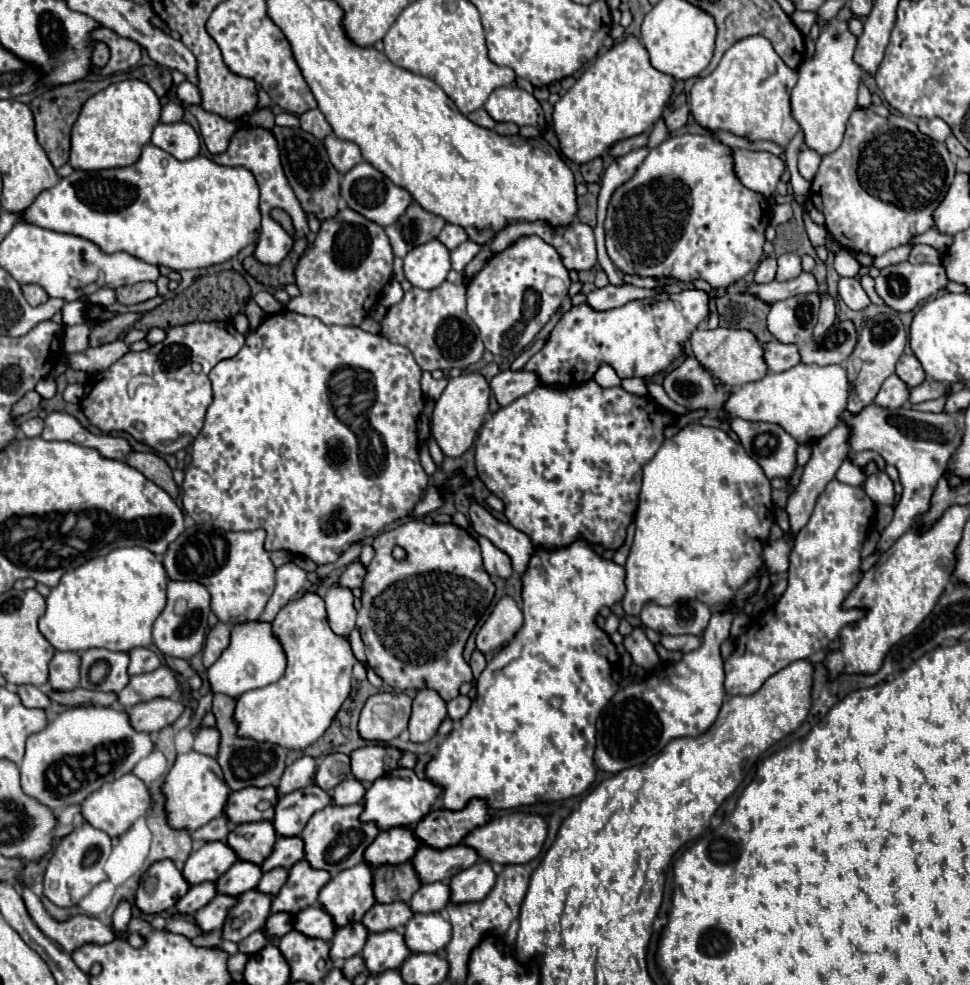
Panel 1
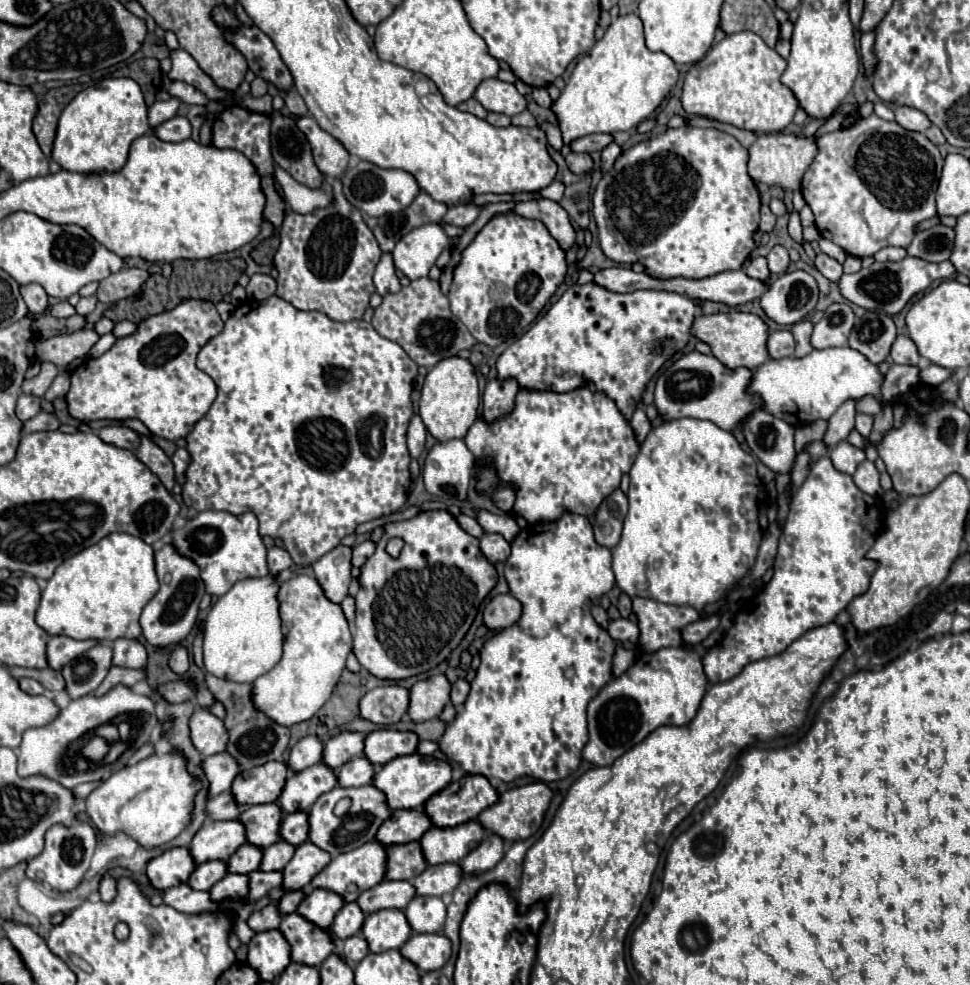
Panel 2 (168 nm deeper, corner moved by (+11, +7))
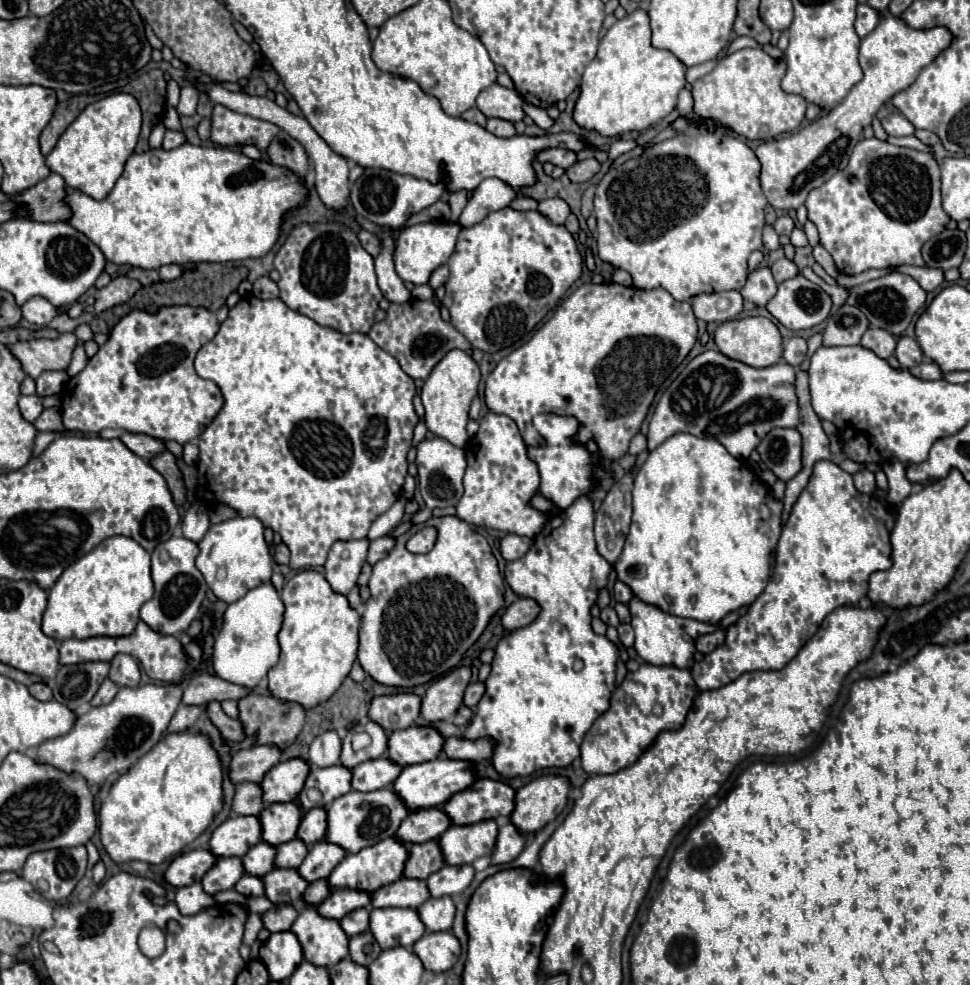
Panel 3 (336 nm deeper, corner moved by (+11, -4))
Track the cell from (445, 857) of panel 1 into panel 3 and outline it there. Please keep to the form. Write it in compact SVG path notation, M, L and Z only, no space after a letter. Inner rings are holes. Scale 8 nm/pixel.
M483 820L477 824L457 826L453 824L439 838L445 862L451 866L471 864L475 858L493 854L497 842L497 822Z

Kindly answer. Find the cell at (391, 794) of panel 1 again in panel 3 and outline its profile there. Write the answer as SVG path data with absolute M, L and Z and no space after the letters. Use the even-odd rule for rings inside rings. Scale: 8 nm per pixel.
M435 758L429 762L405 766L401 776L395 780L395 792L405 800L409 810L421 810L421 808L435 808L443 806L453 794L469 788L477 778L475 766L467 760L451 760L451 758Z

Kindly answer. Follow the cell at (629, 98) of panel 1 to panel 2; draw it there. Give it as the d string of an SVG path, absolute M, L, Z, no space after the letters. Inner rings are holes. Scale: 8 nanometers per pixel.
M637 15L617 17L593 49L579 59L565 89L551 103L563 133L563 149L567 155L571 143L591 133L629 131L645 121L675 85L679 73L665 53L651 53L645 47L643 25Z

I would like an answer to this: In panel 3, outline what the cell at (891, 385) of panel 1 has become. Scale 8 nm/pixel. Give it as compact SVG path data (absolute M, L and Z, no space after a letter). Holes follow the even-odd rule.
M925 360L925 362L921 362L917 368L913 368L911 370L915 376L921 376L923 380L939 380L939 378L943 378L943 372L941 372L941 368L935 364L935 362L931 362L931 360Z

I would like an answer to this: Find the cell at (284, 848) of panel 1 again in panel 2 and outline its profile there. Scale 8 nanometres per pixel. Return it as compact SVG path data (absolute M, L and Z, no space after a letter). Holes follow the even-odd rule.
M293 813L293 817L283 817L281 827L279 827L279 835L289 845L297 847L307 841L307 827L309 825L307 825L305 813Z

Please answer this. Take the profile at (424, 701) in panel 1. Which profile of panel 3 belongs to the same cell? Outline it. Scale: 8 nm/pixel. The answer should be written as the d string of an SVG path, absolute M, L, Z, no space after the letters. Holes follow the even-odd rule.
M459 666L451 670L447 676L433 682L423 696L421 706L423 718L431 724L439 720L451 720L459 710L459 706L463 704L463 692L469 680L471 680L471 668Z

